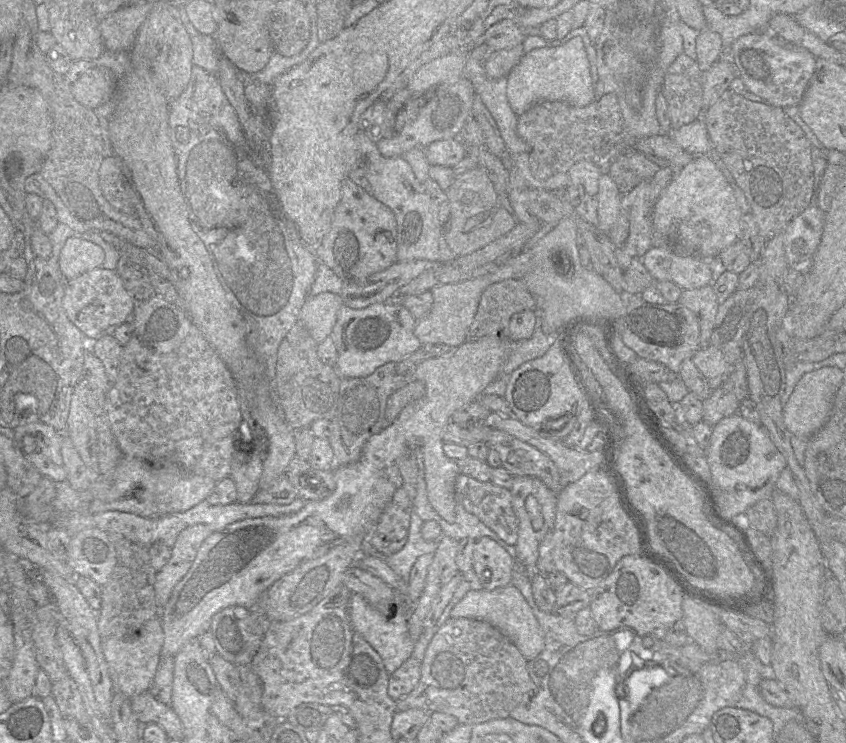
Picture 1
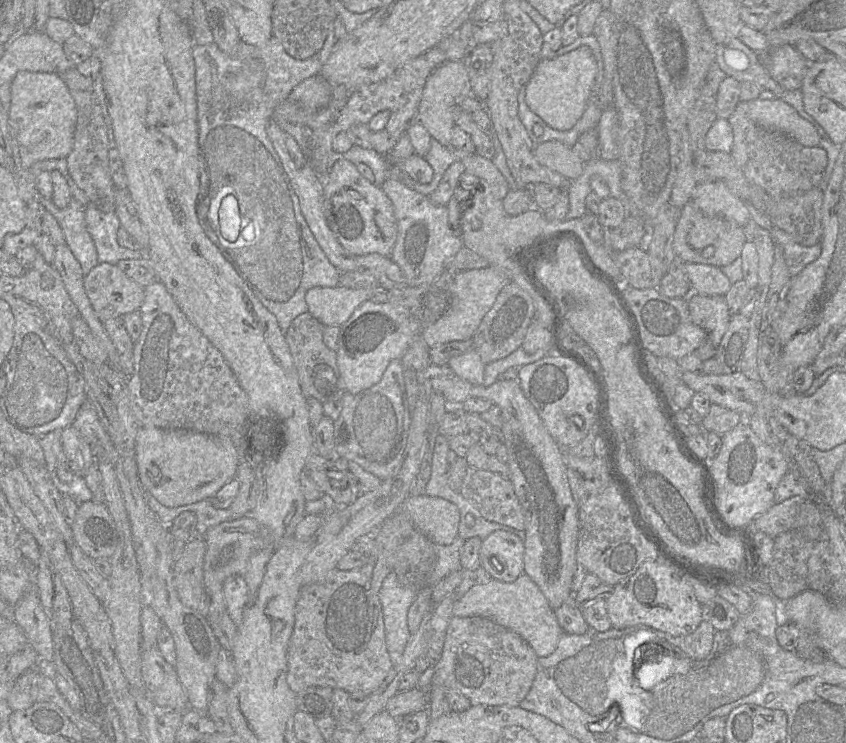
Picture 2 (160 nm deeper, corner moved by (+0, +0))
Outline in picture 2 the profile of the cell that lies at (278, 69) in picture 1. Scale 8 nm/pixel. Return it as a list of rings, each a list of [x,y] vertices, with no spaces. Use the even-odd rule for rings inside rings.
[[[334,23],[330,25],[322,48],[312,57],[295,59],[285,52],[279,40],[272,35],[263,46],[257,47],[239,41],[233,54],[226,54],[215,42],[206,45],[195,45],[193,59],[195,63],[195,83],[197,97],[197,124],[200,181],[204,184],[204,194],[198,206],[200,223],[218,221],[221,201],[228,195],[237,197],[241,213],[241,227],[237,240],[230,242],[219,236],[221,246],[227,252],[227,258],[233,264],[238,275],[244,280],[260,302],[277,318],[284,335],[293,320],[302,313],[308,312],[305,301],[306,292],[314,287],[335,287],[340,285],[341,272],[329,261],[324,251],[311,232],[300,209],[289,176],[269,139],[266,127],[275,107],[285,100],[300,82],[319,75],[328,60],[337,39]],[[246,58],[259,59],[265,67],[263,85],[254,90],[242,104],[236,104],[226,89],[227,81],[235,76],[240,63]]]

